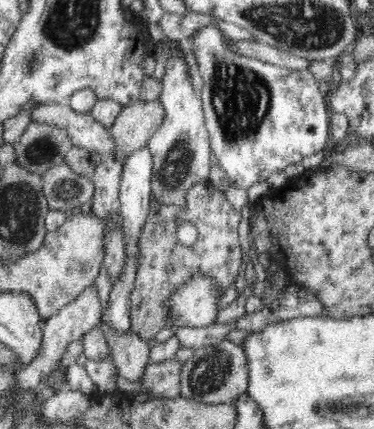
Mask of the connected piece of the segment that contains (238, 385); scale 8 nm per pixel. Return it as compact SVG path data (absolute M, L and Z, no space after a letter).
M222 338L220 343L193 351L192 357L186 360L180 369L181 396L185 399L194 399L197 403L230 404L240 395L247 394L248 388L248 360L242 344L236 344Z

